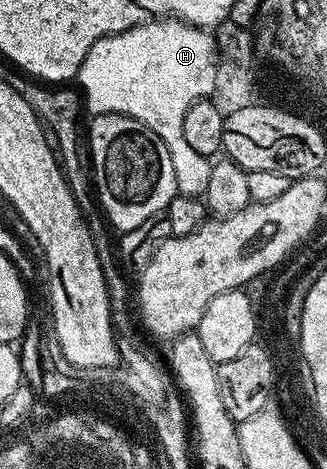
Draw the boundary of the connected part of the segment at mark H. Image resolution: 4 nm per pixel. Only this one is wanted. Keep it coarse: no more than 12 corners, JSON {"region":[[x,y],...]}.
{"region":[[175,18],[104,36],[78,73],[89,113],[142,122],[176,191],[213,161],[182,122],[211,97],[216,37]]}

